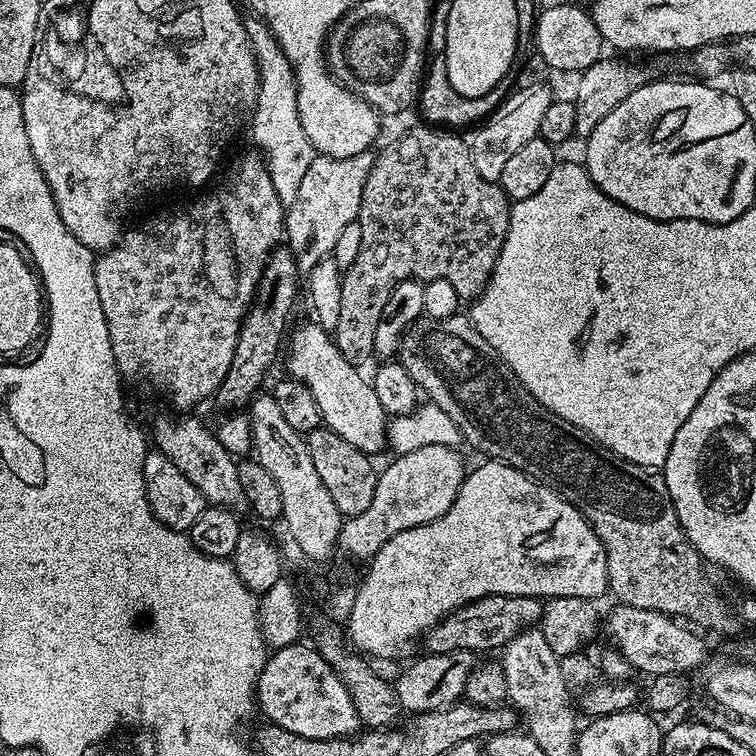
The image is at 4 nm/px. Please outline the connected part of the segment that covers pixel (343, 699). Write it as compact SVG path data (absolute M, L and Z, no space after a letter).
M297 642L277 648L264 663L262 674L256 683L259 711L264 711L265 721L277 724L290 734L302 734L302 738L325 740L343 736L351 738L361 731L362 721L350 698L350 690L328 665L326 658L315 647Z

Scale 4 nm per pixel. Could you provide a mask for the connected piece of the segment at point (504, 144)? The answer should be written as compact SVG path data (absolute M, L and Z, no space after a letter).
M547 83L528 84L525 88L517 87L475 129L477 132L470 136L470 147L474 168L478 170L478 174L482 174L482 178L493 182L499 181L502 169L506 167L506 161L521 146L526 146L530 138L538 135L542 126L542 114L546 114L546 109L552 105L552 102L553 97Z

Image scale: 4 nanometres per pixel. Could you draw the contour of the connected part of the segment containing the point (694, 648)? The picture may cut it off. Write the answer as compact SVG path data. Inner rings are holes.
M617 603L616 609L608 616L608 636L613 640L621 656L632 665L637 673L645 672L645 677L675 676L692 672L704 660L704 644L695 636L691 627L685 626L679 619L666 613L648 609L636 609L634 606Z

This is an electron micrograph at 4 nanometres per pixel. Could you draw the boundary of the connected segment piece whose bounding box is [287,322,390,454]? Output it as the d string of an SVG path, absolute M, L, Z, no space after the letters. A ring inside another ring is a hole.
M309 322L302 325L293 338L291 335L290 344L291 340L292 353L288 356L287 375L308 385L310 394L314 394L314 400L318 402L323 427L338 434L338 438L346 438L350 446L363 452L375 454L383 448L387 449L390 417L382 410L382 402L378 402L378 394L374 394L371 379L363 376L357 365L342 358L329 329Z

